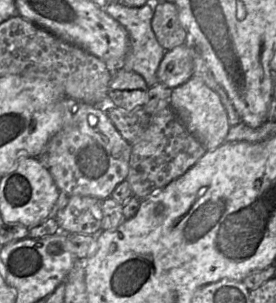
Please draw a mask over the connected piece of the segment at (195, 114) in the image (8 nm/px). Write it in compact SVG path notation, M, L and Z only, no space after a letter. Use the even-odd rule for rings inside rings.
M190 78L187 82L172 89L170 107L179 119L207 150L222 145L230 129L227 112L219 95L209 88L202 79Z

